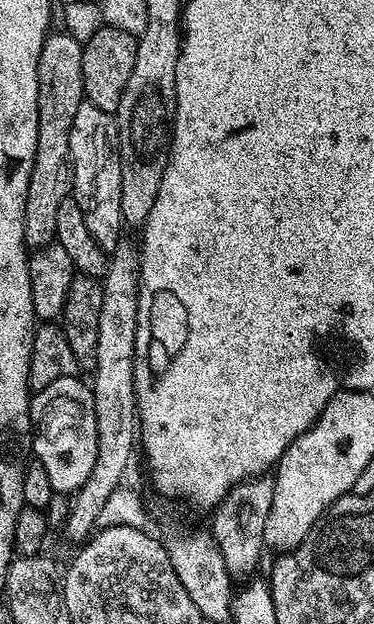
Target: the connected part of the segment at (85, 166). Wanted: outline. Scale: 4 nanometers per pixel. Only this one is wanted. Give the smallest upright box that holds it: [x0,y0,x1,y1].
[69,103,125,254]

